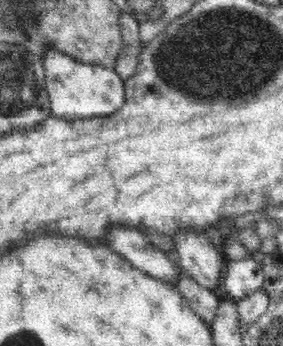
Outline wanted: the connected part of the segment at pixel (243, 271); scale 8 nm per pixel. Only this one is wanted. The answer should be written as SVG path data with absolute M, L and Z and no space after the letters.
M249 256L226 263L222 275L224 289L235 302L260 289L265 278L262 266Z

